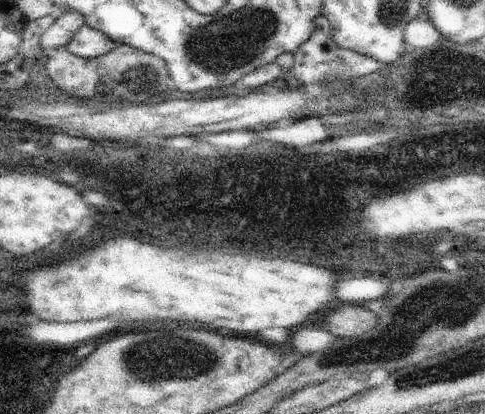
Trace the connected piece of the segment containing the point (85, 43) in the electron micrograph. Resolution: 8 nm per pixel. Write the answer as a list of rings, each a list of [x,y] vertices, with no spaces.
[[[84,24],[77,29],[75,36],[65,47],[71,54],[89,60],[107,54],[107,52],[113,50],[118,45],[117,40],[111,40],[101,30],[91,28],[89,24]]]

